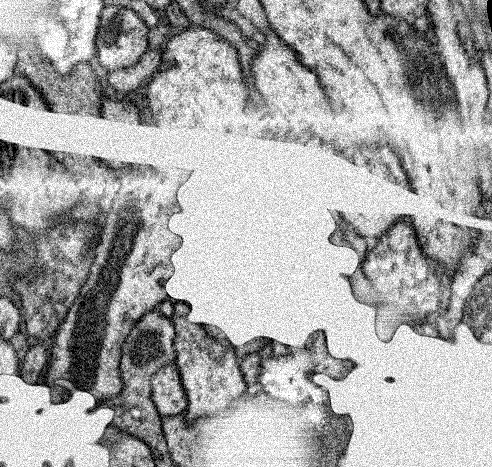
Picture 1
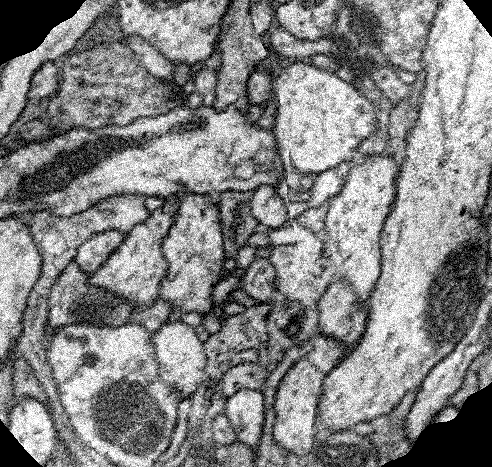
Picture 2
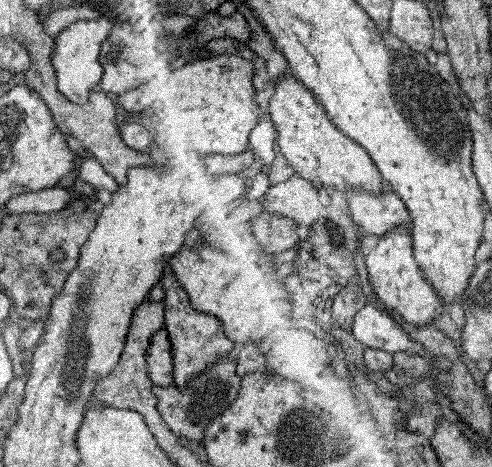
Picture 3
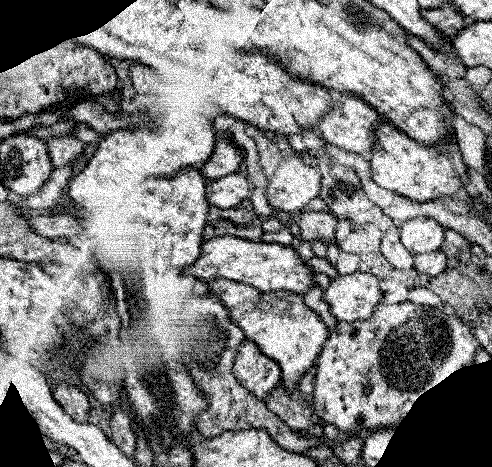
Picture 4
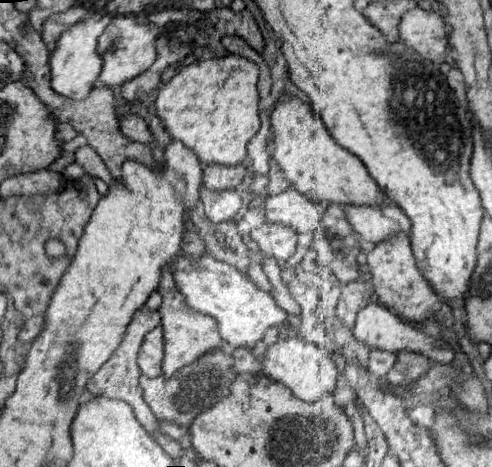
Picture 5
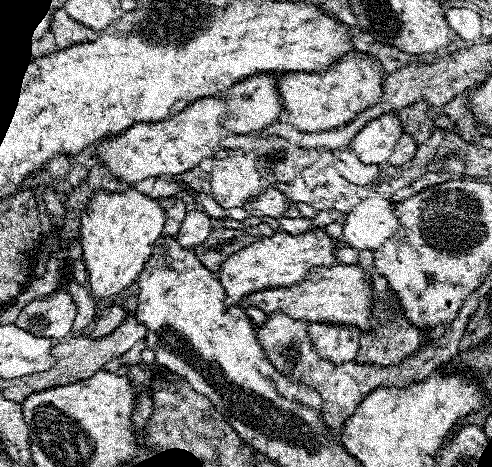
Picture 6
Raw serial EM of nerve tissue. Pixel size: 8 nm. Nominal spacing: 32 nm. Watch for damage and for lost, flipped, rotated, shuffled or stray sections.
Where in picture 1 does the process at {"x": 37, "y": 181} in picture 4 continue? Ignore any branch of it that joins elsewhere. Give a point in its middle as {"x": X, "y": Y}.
{"x": 121, "y": 40}

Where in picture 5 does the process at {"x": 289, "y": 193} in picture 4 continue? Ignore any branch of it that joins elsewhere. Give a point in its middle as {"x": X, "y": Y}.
{"x": 293, "y": 209}

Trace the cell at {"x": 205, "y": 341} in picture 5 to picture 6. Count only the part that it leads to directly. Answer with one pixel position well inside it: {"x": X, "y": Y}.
{"x": 343, "y": 291}

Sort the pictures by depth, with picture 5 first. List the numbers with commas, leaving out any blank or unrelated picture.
5, 3, 2, 6, 1, 4

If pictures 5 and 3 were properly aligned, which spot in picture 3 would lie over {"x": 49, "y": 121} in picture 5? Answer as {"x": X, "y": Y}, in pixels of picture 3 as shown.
{"x": 54, "y": 130}

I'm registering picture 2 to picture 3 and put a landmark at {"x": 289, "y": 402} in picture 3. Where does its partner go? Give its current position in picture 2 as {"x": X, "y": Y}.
{"x": 143, "y": 375}

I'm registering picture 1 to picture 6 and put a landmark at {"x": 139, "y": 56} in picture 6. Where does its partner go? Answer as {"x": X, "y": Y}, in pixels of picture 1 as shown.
{"x": 377, "y": 57}

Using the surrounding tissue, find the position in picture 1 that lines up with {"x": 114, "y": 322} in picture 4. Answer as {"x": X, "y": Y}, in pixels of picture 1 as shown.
{"x": 81, "y": 278}

